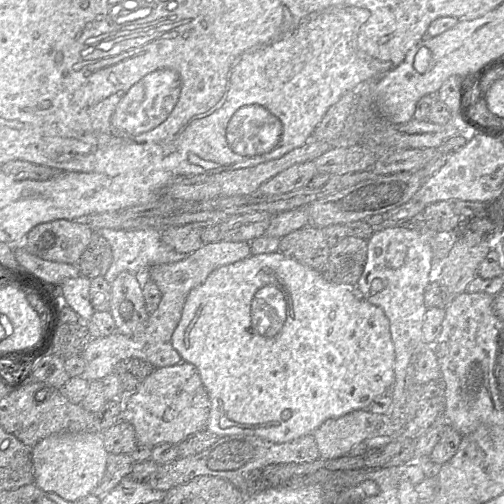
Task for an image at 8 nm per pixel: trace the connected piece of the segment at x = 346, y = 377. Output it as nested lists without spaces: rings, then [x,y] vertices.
[[[278,251],[251,254],[245,259],[221,266],[212,271],[203,284],[194,287],[186,298],[181,319],[173,332],[172,346],[182,357],[182,362],[191,363],[197,368],[210,400],[206,430],[219,437],[247,434],[272,443],[284,443],[308,434],[313,435],[313,432],[328,419],[366,409],[374,398],[389,392],[394,383],[395,350],[390,323],[384,311],[364,300],[351,287],[331,283],[317,270],[287,258]]]

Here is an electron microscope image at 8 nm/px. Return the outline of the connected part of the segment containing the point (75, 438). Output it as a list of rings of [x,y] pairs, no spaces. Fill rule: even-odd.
[[[57,433],[39,441],[32,448],[34,482],[43,493],[52,492],[75,502],[101,483],[107,466],[108,452],[101,433]]]

